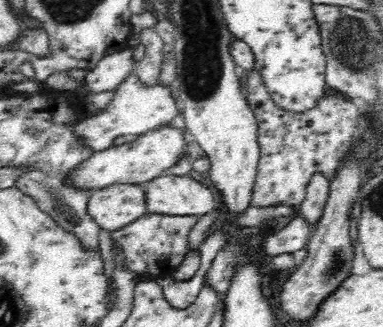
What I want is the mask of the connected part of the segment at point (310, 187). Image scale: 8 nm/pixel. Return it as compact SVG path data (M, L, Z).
M315 171L306 186L306 195L297 214L307 217L311 223L321 220L330 191L330 180L323 171Z

